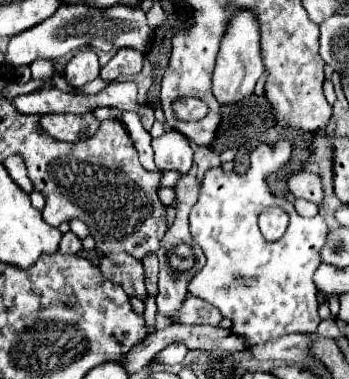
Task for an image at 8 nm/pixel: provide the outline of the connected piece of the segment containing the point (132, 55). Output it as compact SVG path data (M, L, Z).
M123 48L111 58L111 62L107 66L101 68L99 76L103 80L111 82L119 74L137 74L137 72L141 72L141 68L143 68L143 54L133 48Z

